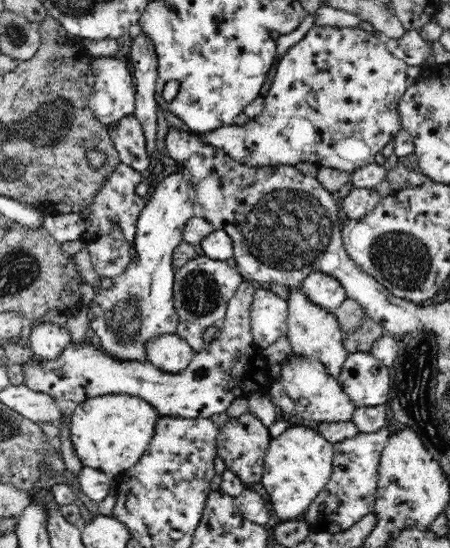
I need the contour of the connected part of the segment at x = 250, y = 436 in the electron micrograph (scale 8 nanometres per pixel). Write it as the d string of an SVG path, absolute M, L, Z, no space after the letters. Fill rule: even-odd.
M250 411L240 417L230 417L224 425L218 426L217 454L225 462L228 470L238 475L248 487L261 482L264 458L272 438L268 427Z

